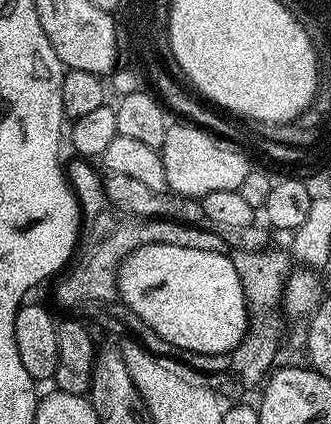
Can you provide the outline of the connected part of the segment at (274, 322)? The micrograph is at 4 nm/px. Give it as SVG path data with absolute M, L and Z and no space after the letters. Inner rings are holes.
M234 250L230 251L229 257L241 280L252 318L248 323L246 336L229 356L229 368L243 385L258 387L272 371L279 350L281 320L271 310L279 308L282 303L283 289L293 264L285 250Z

